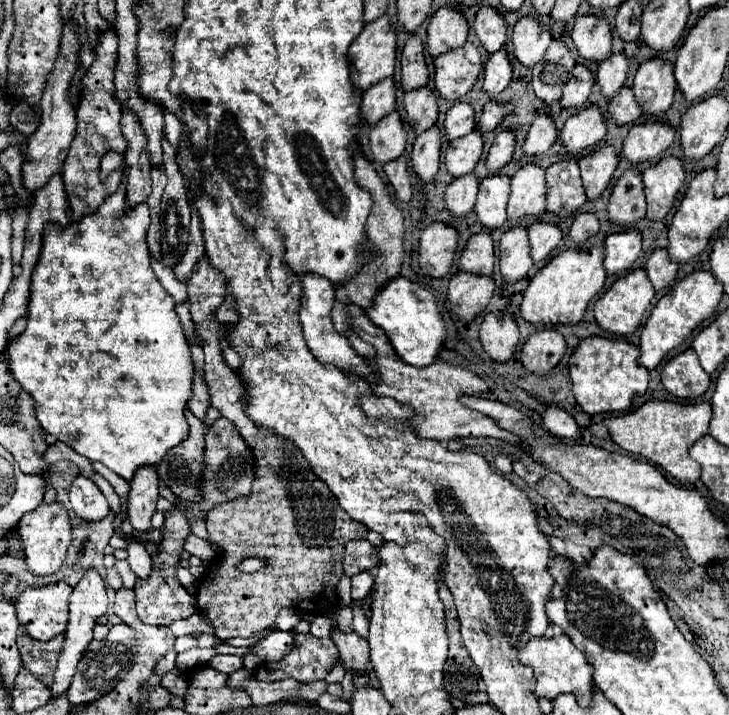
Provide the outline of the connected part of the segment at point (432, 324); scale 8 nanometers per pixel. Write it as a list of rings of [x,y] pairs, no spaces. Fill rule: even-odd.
[[[392,277],[380,291],[374,295],[374,301],[368,309],[364,309],[366,317],[380,329],[386,331],[390,345],[394,347],[396,355],[414,367],[426,367],[434,363],[438,351],[444,343],[446,331],[442,323],[442,315],[436,307],[436,297],[426,291],[424,287],[408,281],[406,277]]]

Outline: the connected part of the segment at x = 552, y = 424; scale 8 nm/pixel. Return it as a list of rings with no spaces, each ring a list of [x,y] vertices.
[[[548,407],[544,411],[544,427],[562,441],[578,441],[582,435],[576,421],[566,411],[556,407]]]

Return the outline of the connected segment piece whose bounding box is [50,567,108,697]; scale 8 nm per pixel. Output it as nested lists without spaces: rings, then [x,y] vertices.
[[[90,567],[90,569],[86,569],[84,577],[80,579],[80,583],[74,587],[74,591],[70,595],[70,621],[68,621],[68,629],[66,629],[66,641],[64,641],[64,647],[62,647],[62,653],[58,659],[58,667],[54,673],[54,683],[50,687],[52,697],[60,695],[62,691],[66,691],[70,687],[72,675],[76,671],[76,663],[80,661],[82,653],[86,651],[86,647],[92,641],[92,627],[94,627],[96,619],[106,613],[106,607],[108,607],[108,597],[106,597],[104,579],[100,577],[100,573],[94,567]]]

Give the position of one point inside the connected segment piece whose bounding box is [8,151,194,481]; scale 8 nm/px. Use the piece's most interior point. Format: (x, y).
(103, 356)

